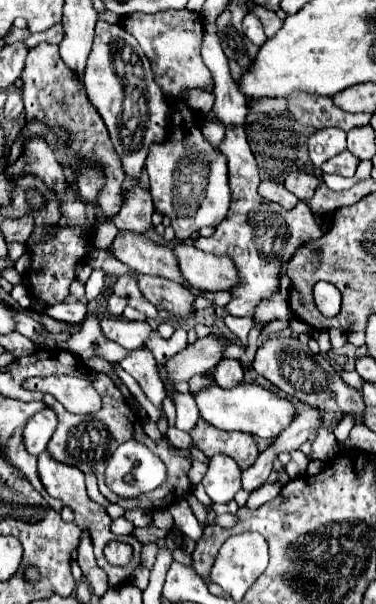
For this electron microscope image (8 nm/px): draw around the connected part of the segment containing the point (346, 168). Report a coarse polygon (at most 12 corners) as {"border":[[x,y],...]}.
{"border":[[343,150],[321,166],[325,174],[351,178],[359,158]]}

